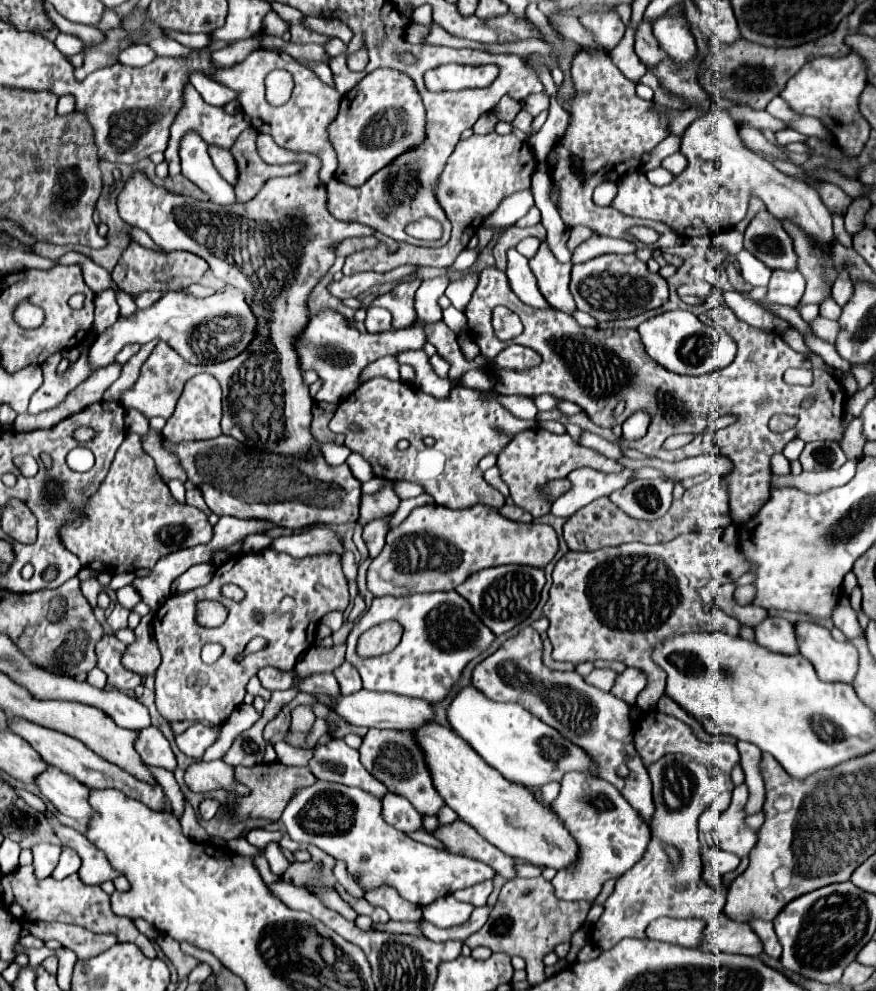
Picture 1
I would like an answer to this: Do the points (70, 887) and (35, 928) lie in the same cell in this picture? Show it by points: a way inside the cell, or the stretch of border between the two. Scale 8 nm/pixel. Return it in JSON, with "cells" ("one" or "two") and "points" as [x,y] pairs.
{"cells":"two","points":[[21,923],[43,921],[79,925],[91,932],[95,932],[95,934],[115,935],[118,943]]}

